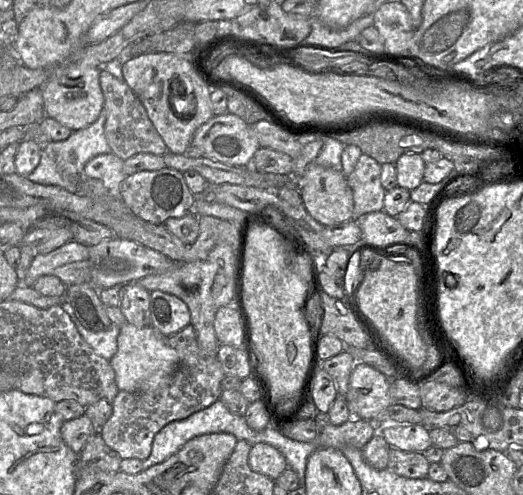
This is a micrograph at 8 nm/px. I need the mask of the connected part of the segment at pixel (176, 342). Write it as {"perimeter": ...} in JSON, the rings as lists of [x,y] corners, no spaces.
{"perimeter":[[[190,324],[178,333],[167,338],[168,344],[174,348],[179,356],[178,366],[165,386],[149,392],[119,391],[112,402],[112,414],[103,427],[97,431],[108,447],[117,452],[121,459],[146,460],[152,451],[155,435],[167,424],[188,418],[215,403],[222,393],[221,382],[225,377],[217,357],[207,356],[200,349],[197,334]]]}

